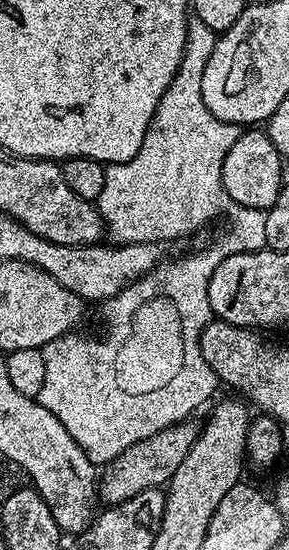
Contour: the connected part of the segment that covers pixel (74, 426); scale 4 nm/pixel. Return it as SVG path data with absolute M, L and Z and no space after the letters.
M196 16L190 17L183 60L179 64L179 68L175 72L175 76L171 80L167 92L163 92L163 100L159 100L159 108L155 108L155 116L147 128L147 136L143 136L143 144L139 148L139 152L135 152L135 156L126 162L115 162L106 165L103 192L99 192L95 205L106 224L108 237L113 237L110 239L117 244L124 244L126 242L159 242L168 244L172 238L181 238L184 234L189 234L192 230L197 230L200 226L207 225L212 218L217 218L220 214L225 214L226 220L229 221L225 226L225 231L218 236L217 242L211 243L206 250L201 250L198 254L189 254L186 258L179 259L178 262L162 261L161 265L157 266L150 274L143 276L138 282L132 282L128 288L123 292L119 292L115 297L108 298L100 307L101 318L106 322L105 335L102 338L88 338L87 335L81 334L82 332L74 332L59 336L54 342L49 342L40 349L43 360L47 364L47 373L45 379L43 379L43 388L37 394L36 399L43 404L43 408L47 408L47 412L51 412L56 416L59 424L63 424L63 428L67 428L67 432L73 437L75 444L79 444L79 448L83 448L83 452L93 461L93 465L98 468L108 466L124 450L131 448L131 444L135 444L139 440L143 440L163 428L176 426L177 423L186 421L216 392L217 386L219 387L217 373L207 364L207 360L203 358L203 352L201 351L201 333L205 325L211 320L211 311L209 301L207 300L207 288L211 280L211 272L215 272L215 268L219 268L219 264L227 256L238 254L239 252L266 249L267 216L265 215L265 211L249 210L245 206L237 205L237 203L232 202L227 196L227 192L223 188L223 160L227 156L227 152L231 152L231 144L235 144L235 140L242 134L243 130L240 125L225 123L223 120L216 119L207 110L207 106L203 102L202 79L204 65L207 64L207 60L211 56L212 49L215 48L217 40L218 35L211 28L207 28L207 24L203 24L203 20L199 20Z

